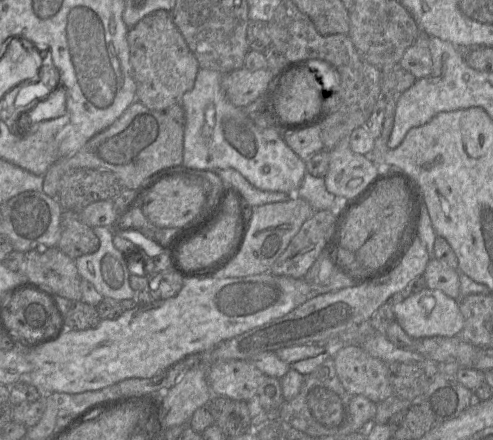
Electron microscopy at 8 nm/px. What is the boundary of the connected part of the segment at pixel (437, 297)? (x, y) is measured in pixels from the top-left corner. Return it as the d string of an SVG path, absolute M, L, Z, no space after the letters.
M424 288L395 306L395 321L413 339L457 336L464 327L459 302L438 289Z

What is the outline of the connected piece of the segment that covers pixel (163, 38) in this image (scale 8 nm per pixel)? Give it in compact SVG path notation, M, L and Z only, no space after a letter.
M156 10L145 16L128 30L127 41L130 52L130 65L136 83L136 100L155 111L163 111L174 104L181 104L183 94L193 88L200 66L173 22L171 12Z

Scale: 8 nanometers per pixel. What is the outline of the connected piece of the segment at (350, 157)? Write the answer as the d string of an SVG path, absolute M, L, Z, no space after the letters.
M345 136L330 151L329 169L324 177L326 190L336 197L352 197L377 176L378 167L369 156L353 152L349 136Z

